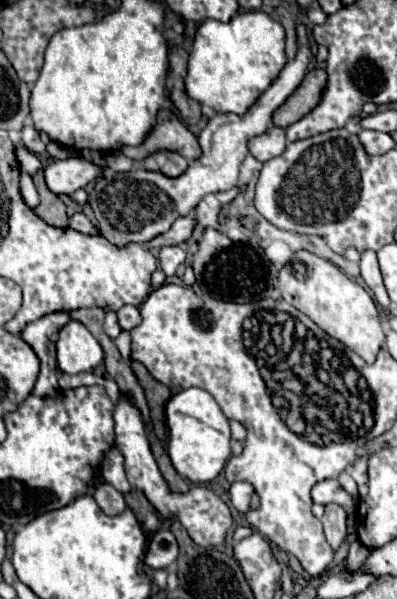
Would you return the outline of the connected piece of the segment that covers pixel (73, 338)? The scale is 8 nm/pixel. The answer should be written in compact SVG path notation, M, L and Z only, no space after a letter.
M71 320L61 328L57 340L57 364L65 374L89 372L101 362L103 350L81 322Z

